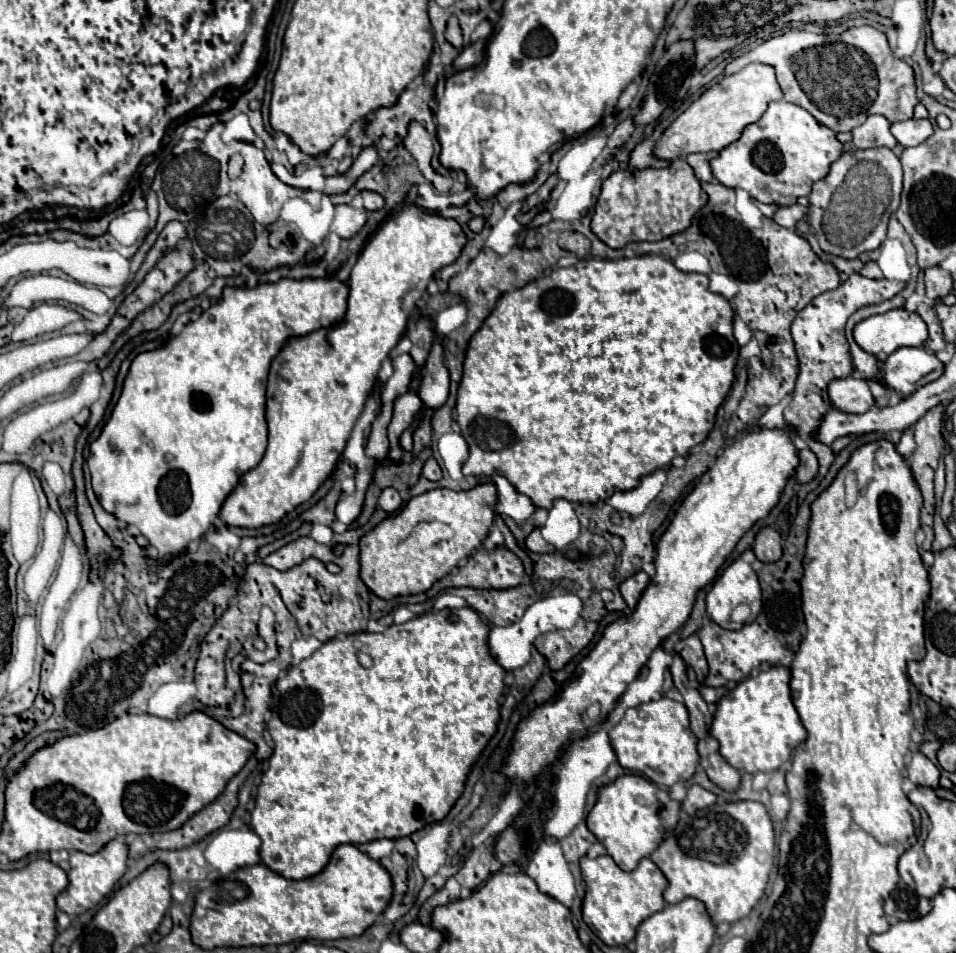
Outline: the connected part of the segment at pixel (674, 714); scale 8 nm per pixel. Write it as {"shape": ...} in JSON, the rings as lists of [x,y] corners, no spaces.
{"shape":[[[663,696],[663,698],[655,700],[655,702],[647,702],[647,704],[642,704],[637,708],[629,708],[625,712],[625,716],[621,718],[621,722],[611,728],[609,736],[611,736],[613,748],[615,748],[617,760],[625,770],[639,772],[639,774],[647,776],[651,782],[655,782],[659,786],[665,786],[665,788],[671,788],[677,782],[687,782],[695,774],[695,766],[699,764],[697,736],[689,730],[687,708],[685,708],[685,704],[675,702],[675,700],[667,698],[667,696]]]}

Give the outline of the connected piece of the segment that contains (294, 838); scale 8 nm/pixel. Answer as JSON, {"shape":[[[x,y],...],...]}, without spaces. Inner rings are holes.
{"shape":[[[445,608],[439,612],[427,612],[405,624],[393,624],[379,634],[359,632],[359,634],[349,634],[343,640],[333,638],[303,662],[291,666],[287,676],[281,676],[277,680],[275,684],[277,694],[271,706],[271,720],[267,722],[267,730],[273,738],[275,748],[273,748],[273,756],[269,758],[269,770],[263,774],[263,782],[257,790],[255,808],[251,812],[251,828],[263,840],[261,860],[265,866],[269,866],[273,872],[279,872],[289,880],[311,878],[317,876],[327,866],[331,852],[339,844],[363,844],[379,838],[397,840],[425,828],[427,824],[439,822],[449,814],[451,806],[455,804],[455,800],[461,796],[465,788],[467,774],[471,772],[483,748],[493,738],[499,722],[499,700],[505,690],[507,672],[503,666],[499,666],[499,662],[489,652],[489,642],[487,642],[489,630],[491,630],[489,624],[485,624],[473,608],[459,608],[459,610]],[[357,652],[369,654],[373,658],[373,666],[363,668],[357,662]]]}

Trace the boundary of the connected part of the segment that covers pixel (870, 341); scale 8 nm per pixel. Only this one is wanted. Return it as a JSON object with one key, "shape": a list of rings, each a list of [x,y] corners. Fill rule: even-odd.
{"shape":[[[897,308],[859,322],[853,336],[869,354],[891,354],[901,346],[923,346],[927,340],[927,324],[919,314]]]}

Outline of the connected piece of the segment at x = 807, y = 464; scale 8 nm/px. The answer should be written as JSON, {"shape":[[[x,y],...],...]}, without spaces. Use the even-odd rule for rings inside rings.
{"shape":[[[807,448],[807,450],[801,450],[799,452],[799,468],[797,468],[797,478],[801,484],[807,484],[811,482],[815,476],[817,476],[817,470],[819,470],[819,462],[817,462],[817,456]]]}

